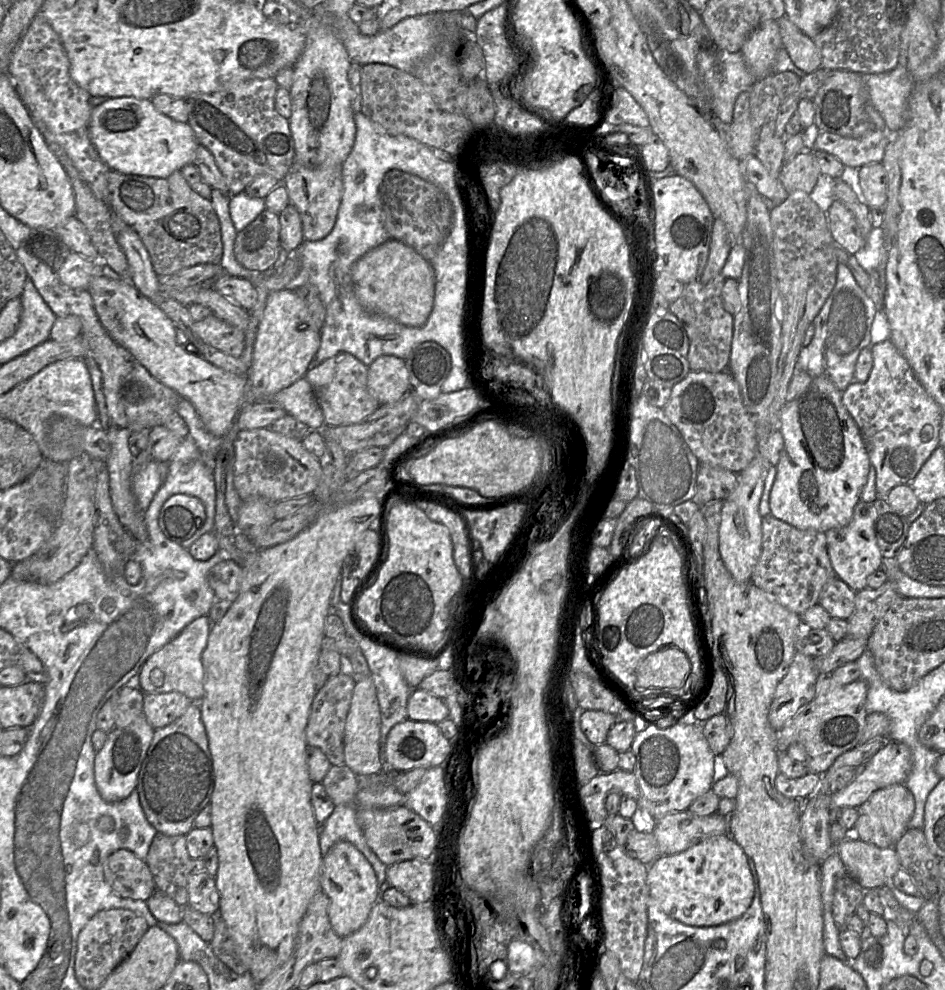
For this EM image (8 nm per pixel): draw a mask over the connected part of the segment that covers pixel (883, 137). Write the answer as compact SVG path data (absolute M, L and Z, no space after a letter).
M815 128L815 139L813 149L827 152L838 158L844 166L861 168L869 163L881 163L886 146L889 142L887 130L872 130L863 137L849 138L830 132L819 132Z

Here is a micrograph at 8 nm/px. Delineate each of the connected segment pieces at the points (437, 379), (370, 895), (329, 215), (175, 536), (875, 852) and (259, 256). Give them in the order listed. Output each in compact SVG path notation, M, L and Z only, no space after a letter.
M427 341L415 347L405 364L409 373L409 392L420 400L439 396L451 369L449 353L438 343Z
M339 841L322 857L320 890L329 899L328 917L333 930L341 938L360 929L380 899L375 871L365 856L350 842Z
M296 161L281 182L287 189L289 203L300 214L304 241L318 241L333 229L343 194L342 165L305 167Z
M175 494L164 502L158 522L163 534L180 544L202 527L205 518L205 507L200 499L188 494Z
M844 839L835 846L845 869L866 891L892 883L893 876L901 868L897 852L894 847L879 848L861 840Z
M265 209L237 233L234 255L243 267L253 272L264 272L275 263L279 248L279 214Z

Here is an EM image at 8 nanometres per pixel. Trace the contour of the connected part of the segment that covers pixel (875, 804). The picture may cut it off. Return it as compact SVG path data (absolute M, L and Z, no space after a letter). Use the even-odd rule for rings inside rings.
M898 783L876 790L857 809L875 817L891 841L897 843L908 829L915 799L905 784Z

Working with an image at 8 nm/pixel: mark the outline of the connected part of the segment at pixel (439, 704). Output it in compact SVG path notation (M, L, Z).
M414 688L407 703L408 719L413 721L439 723L449 717L444 700L421 688Z

